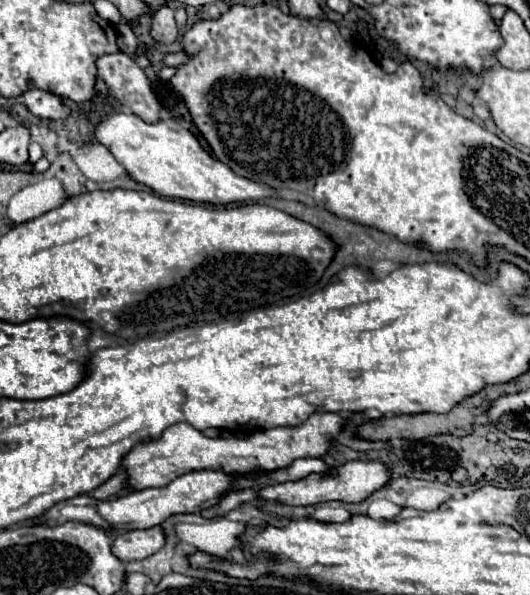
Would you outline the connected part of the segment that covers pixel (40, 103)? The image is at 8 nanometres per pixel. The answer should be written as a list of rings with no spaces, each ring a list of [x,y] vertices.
[[[41,89],[27,91],[25,99],[27,99],[27,109],[43,119],[67,119],[73,113],[71,107],[59,95]]]

